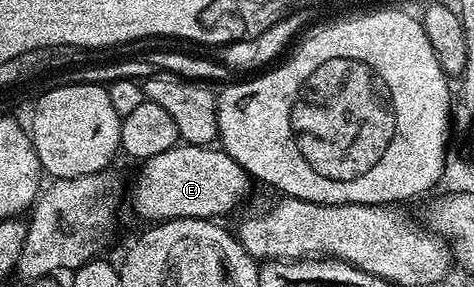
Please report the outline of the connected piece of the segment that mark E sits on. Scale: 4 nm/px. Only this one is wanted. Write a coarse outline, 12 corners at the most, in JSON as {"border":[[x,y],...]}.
{"border":[[215,145],[138,164],[131,207],[152,224],[222,220],[251,195]]}

